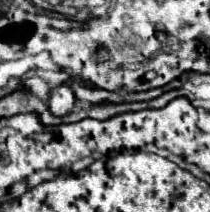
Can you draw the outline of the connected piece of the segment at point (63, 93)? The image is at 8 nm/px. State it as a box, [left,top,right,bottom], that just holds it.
[49,83,75,117]

